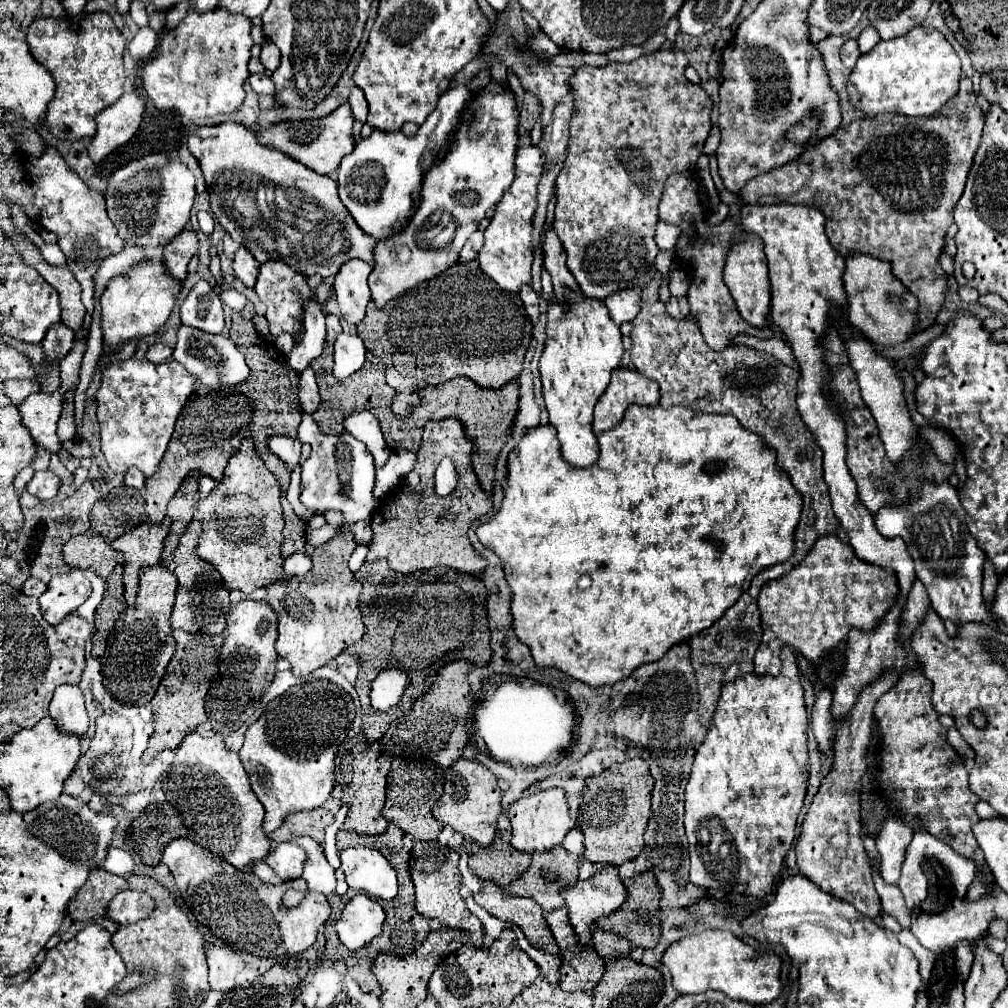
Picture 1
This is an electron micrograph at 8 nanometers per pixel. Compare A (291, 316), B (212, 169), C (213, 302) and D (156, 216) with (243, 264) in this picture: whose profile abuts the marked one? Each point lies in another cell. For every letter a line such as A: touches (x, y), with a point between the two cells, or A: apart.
A: touches (257, 276)
B: touches (251, 253)
C: apart
D: apart

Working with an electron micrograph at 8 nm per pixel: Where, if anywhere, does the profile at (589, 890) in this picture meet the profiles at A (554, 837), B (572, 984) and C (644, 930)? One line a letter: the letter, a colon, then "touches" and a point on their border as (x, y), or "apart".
A: apart
B: touches (574, 929)
C: touches (617, 908)

